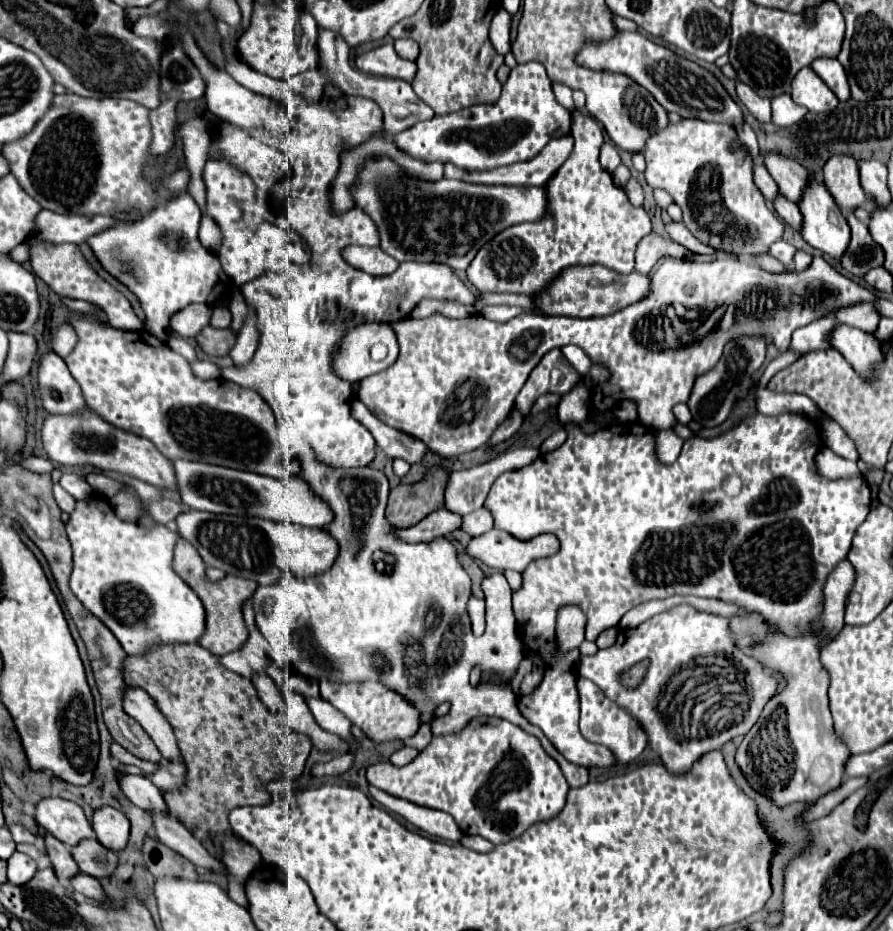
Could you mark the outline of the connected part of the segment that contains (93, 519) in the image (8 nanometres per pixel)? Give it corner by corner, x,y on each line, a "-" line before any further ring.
92,492
84,500
76,500
74,512
66,522
66,534
74,552
74,570
70,590
98,620
102,620
118,638
126,654
144,654
158,644
196,644
206,628
206,612
194,590
172,570
172,554
178,534
168,526
140,528
136,522
116,518
110,502

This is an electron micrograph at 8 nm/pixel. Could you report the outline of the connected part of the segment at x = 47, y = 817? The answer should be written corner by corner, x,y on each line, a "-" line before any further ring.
44,798
36,804
34,820
54,838
76,846
84,838
94,838
94,830
76,802
64,798

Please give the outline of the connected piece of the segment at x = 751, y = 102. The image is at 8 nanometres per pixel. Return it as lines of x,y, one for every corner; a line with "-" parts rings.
742,82
736,84
736,92
738,92
740,102
750,110
750,114
752,114
758,122
764,122
764,124
770,122
770,118
772,118
770,100
760,98
748,84
742,84

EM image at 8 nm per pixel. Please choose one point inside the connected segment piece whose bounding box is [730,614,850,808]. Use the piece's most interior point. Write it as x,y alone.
793,754

